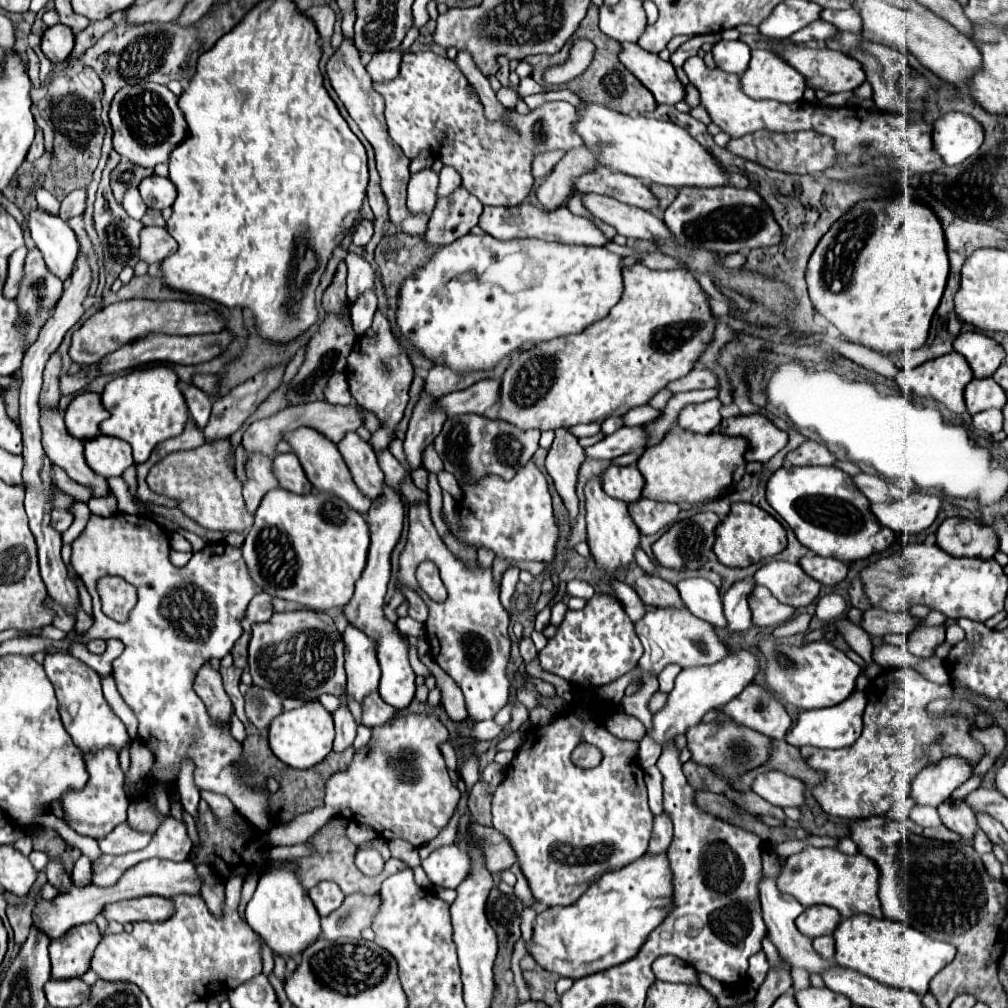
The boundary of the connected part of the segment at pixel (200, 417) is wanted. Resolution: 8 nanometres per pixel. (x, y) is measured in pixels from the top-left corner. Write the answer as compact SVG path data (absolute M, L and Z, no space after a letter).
M186 386L182 390L184 394L184 400L188 404L188 410L190 410L190 416L192 420L198 424L198 428L202 430L208 422L208 416L210 416L210 408L212 408L212 398L208 394L204 394L202 390L198 390L196 386Z

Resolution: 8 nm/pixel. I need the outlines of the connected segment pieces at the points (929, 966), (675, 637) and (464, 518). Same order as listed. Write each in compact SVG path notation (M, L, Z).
M856 914L842 920L834 932L836 940L836 962L840 966L852 968L866 974L872 980L882 984L912 990L918 996L928 992L928 982L936 976L946 964L954 960L956 948L946 942L932 940L922 932L896 922L896 920L878 920L868 914Z
M654 608L644 614L642 620L634 622L636 634L644 646L644 654L638 662L640 674L632 680L632 684L642 684L646 674L658 676L660 670L668 664L678 664L680 668L692 668L692 666L702 666L702 664L714 664L726 658L728 650L726 646L718 640L714 626L696 618L690 614L686 608Z
M528 462L510 482L498 476L486 476L484 482L464 486L464 498L458 510L462 532L456 536L474 548L484 546L494 550L496 556L514 560L550 562L554 558L558 526L552 514L552 498L546 476L532 462Z

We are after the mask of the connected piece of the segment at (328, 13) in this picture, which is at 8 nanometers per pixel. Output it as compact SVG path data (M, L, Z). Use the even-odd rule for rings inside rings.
M312 6L304 12L306 18L310 18L320 34L322 40L330 40L332 30L334 30L334 12L328 6Z

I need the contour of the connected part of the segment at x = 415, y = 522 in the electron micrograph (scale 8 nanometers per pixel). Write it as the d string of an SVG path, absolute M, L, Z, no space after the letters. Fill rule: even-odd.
M428 504L410 506L408 520L410 530L406 548L400 554L398 582L406 582L428 604L430 616L424 624L424 630L430 644L430 654L438 662L438 666L460 686L466 700L468 716L476 722L494 718L496 712L506 706L510 696L510 616L498 600L500 586L494 582L492 568L482 568L480 564L468 566L464 560L456 558L448 550L432 524ZM424 560L432 560L440 568L442 582L448 590L448 598L444 602L430 600L430 596L416 582L416 568Z

